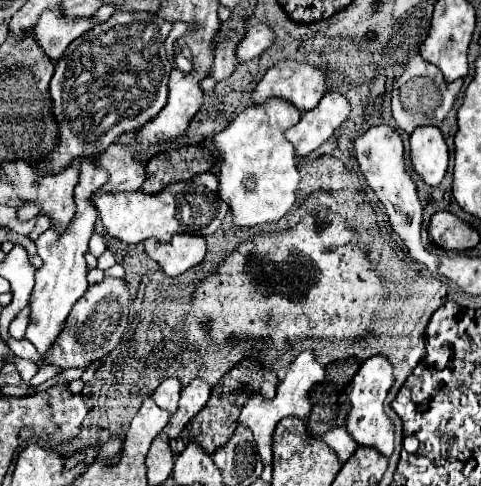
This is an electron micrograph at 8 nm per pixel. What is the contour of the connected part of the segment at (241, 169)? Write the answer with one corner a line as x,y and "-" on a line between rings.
270,98
266,104
250,106
232,120
228,128
214,136
216,150
220,152
220,176
218,176
218,194
232,210
232,224
234,228
252,228
266,222
278,222
292,206
294,206
294,192
300,182
300,174
296,168
296,154
294,146
284,138
284,132
292,128
300,120
302,112
294,108
290,102
280,98

